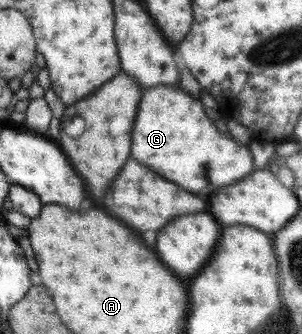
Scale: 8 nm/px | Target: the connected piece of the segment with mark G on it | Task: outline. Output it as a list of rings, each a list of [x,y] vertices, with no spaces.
[[[159,84],[142,90],[136,118],[133,122],[130,144],[131,158],[147,165],[153,173],[161,175],[163,179],[177,183],[181,189],[189,191],[189,193],[203,191],[209,183],[215,187],[229,185],[229,183],[237,181],[239,175],[243,175],[247,171],[251,173],[255,169],[248,146],[235,142],[229,133],[219,132],[214,123],[205,116],[200,100],[175,86]]]

